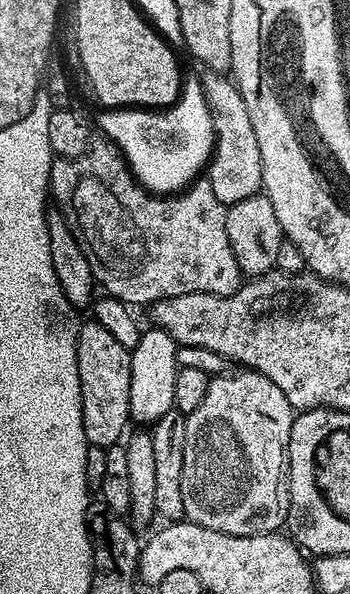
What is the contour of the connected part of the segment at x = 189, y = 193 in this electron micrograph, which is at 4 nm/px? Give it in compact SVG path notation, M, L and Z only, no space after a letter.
M96 140L89 145L86 152L77 158L57 158L52 159L52 170L48 174L48 184L51 197L61 214L64 215L66 224L70 224L70 232L74 232L74 240L86 252L86 260L90 260L93 279L105 286L107 293L113 298L131 304L133 307L144 306L154 302L160 302L170 296L182 296L183 294L217 294L218 296L230 296L242 285L242 275L238 268L238 260L234 260L234 252L230 248L230 236L226 236L226 204L214 196L214 188L206 180L197 180L187 187L183 192L177 192L171 196L161 196L153 194L144 189L132 171L128 169L123 154L113 142L107 140Z

